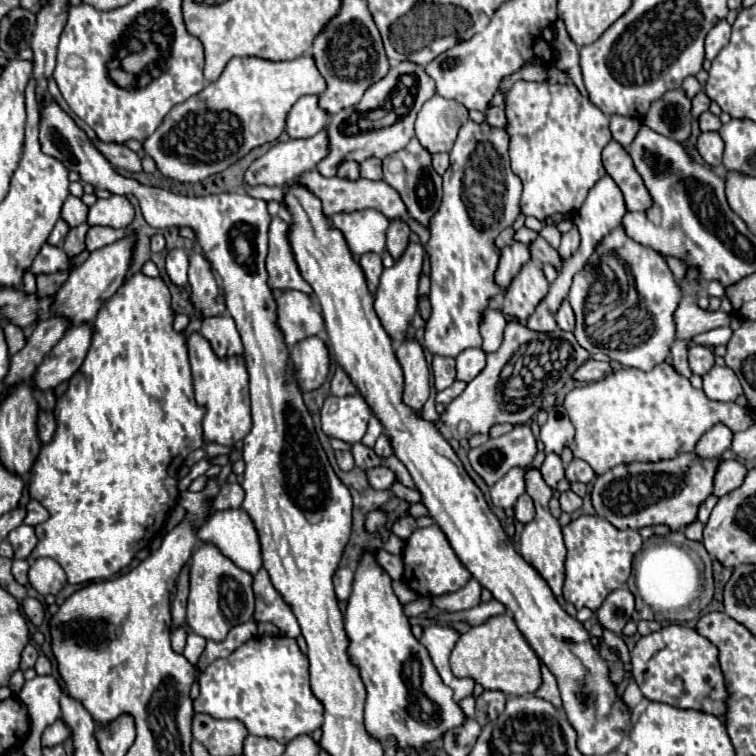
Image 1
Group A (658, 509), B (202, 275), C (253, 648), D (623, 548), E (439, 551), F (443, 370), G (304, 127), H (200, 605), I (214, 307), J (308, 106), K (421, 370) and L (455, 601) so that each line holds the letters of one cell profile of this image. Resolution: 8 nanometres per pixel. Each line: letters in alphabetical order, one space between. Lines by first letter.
A
B I
C
D
E
F
G J
H
K
L

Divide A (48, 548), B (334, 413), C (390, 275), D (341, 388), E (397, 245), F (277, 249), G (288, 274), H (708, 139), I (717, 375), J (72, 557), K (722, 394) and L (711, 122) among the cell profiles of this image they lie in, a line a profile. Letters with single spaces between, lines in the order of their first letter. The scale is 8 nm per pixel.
A J
B
C
D
E
F G
H
I K
L

